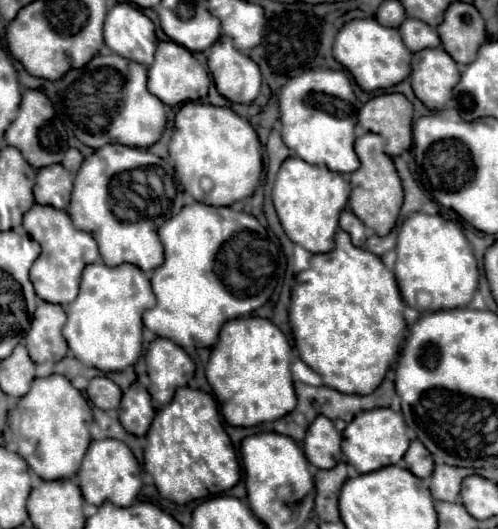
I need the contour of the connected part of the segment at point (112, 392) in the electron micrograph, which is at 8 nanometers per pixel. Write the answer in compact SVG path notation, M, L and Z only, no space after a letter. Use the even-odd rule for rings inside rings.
M106 376L92 378L86 394L88 394L90 402L92 402L96 408L100 408L100 410L118 408L120 398L122 398L120 388L118 388L110 378L106 378Z

